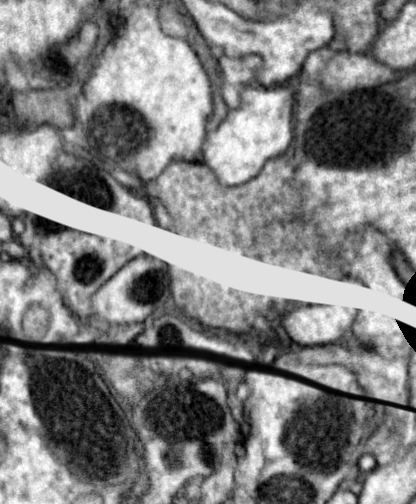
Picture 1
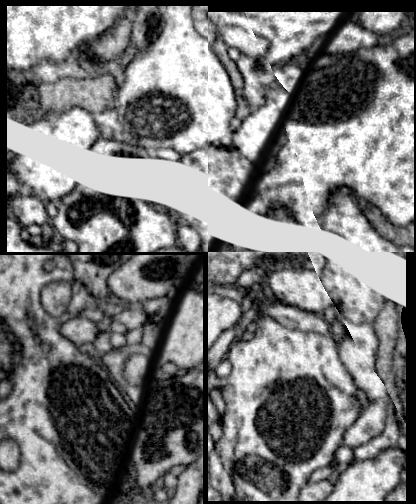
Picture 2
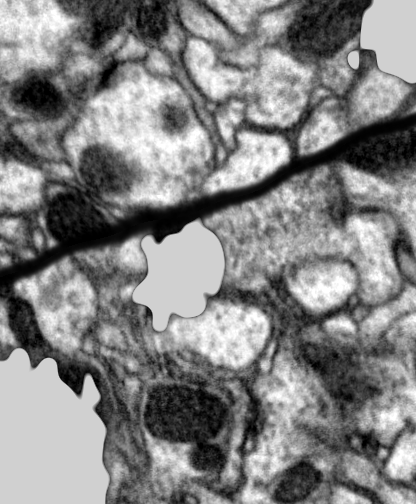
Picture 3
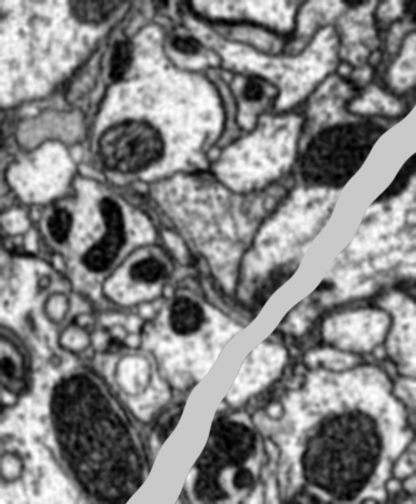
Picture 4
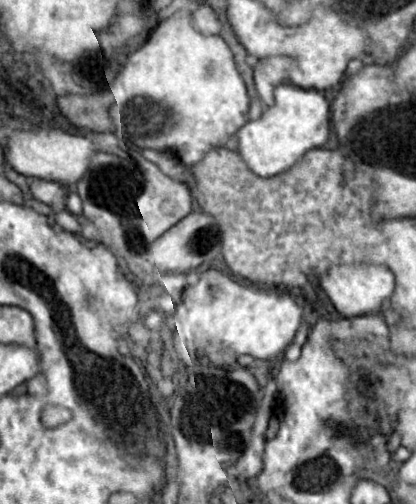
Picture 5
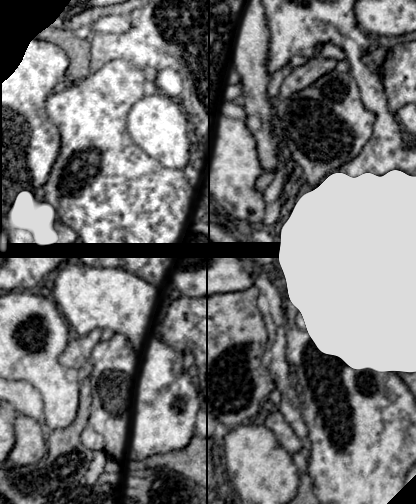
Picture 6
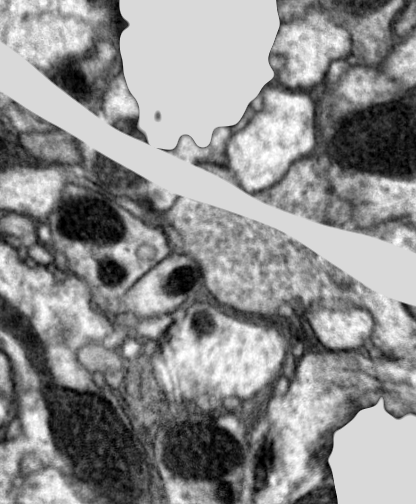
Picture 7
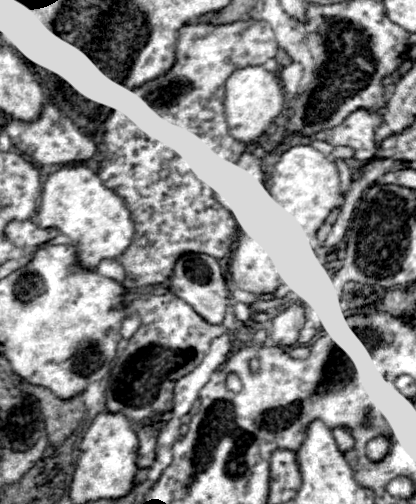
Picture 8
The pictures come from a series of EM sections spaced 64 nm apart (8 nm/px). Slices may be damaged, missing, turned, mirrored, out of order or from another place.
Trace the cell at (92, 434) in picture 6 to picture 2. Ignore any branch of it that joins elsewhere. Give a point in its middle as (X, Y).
(205, 19)

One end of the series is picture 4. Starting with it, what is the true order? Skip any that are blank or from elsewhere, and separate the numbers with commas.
4, 2, 1, 7, 5, 3, 8, 6

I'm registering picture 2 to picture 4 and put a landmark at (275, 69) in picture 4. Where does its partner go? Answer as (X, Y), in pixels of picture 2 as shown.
(268, 21)

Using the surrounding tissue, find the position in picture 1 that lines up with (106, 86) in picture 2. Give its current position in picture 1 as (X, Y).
(74, 99)

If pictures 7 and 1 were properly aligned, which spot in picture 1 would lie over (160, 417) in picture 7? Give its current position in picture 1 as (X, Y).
(137, 382)

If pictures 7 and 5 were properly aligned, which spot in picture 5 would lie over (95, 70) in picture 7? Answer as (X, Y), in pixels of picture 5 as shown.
(116, 45)

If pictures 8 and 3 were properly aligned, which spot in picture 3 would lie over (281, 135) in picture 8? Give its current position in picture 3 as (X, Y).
(283, 310)

